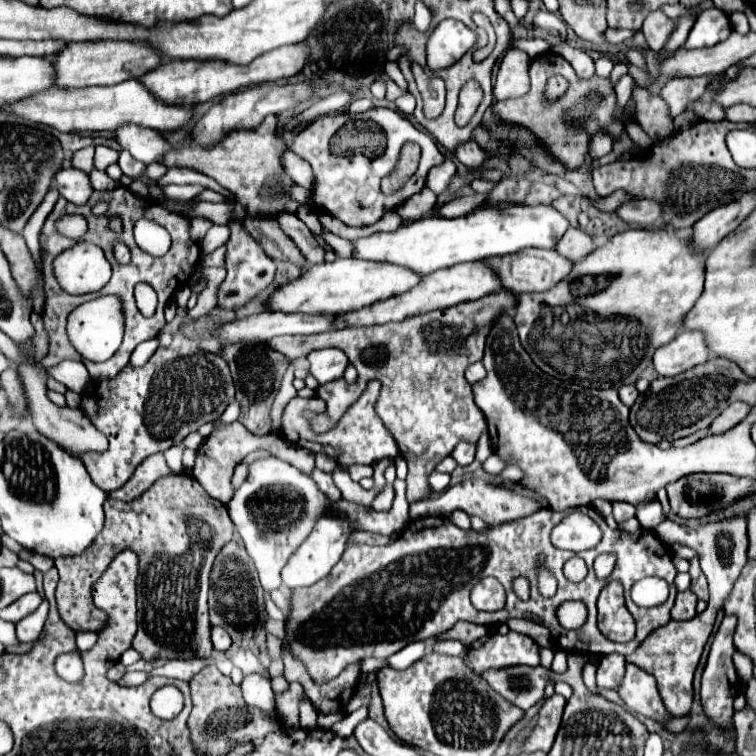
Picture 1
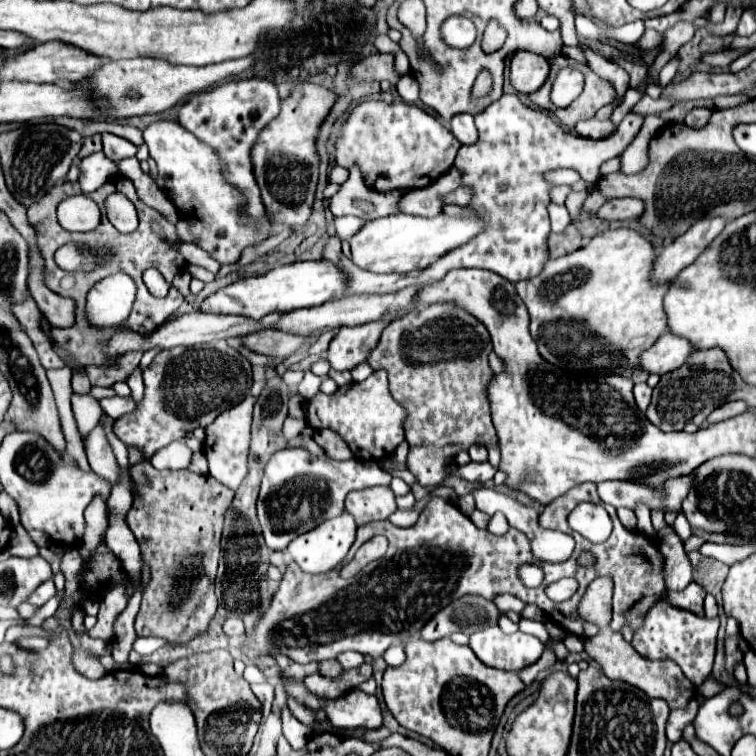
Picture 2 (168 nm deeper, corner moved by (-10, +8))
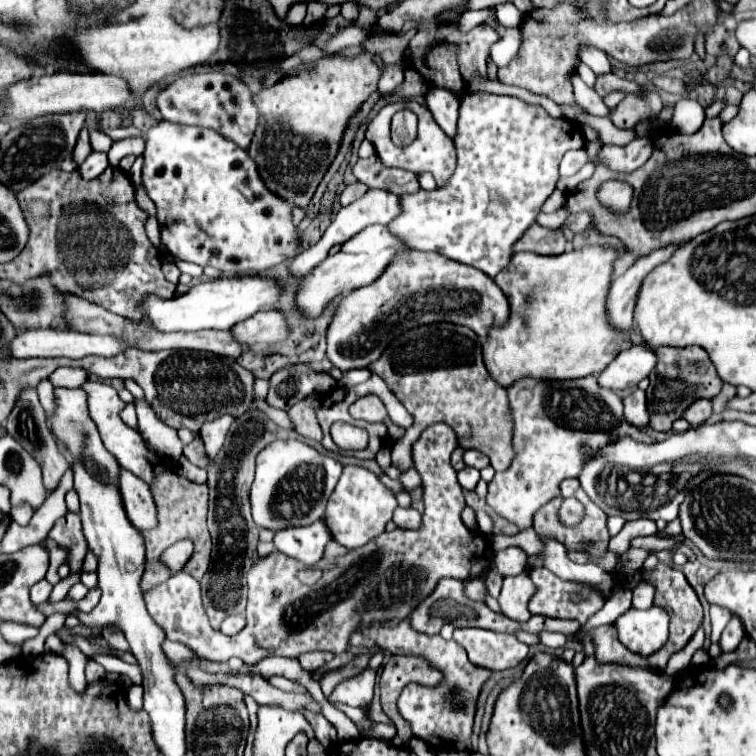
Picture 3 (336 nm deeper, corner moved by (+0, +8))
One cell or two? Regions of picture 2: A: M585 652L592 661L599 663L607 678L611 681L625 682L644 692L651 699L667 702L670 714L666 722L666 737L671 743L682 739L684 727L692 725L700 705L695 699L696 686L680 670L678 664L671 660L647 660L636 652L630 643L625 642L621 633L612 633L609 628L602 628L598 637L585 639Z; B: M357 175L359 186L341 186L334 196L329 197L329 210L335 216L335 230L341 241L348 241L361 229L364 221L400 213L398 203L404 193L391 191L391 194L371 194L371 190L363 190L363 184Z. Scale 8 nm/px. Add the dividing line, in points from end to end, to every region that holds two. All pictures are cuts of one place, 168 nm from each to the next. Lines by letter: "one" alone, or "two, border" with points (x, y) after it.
A: two, border (694, 697), (688, 701), (685, 708), (670, 711)
B: two, border (335, 217), (354, 214), (364, 220)

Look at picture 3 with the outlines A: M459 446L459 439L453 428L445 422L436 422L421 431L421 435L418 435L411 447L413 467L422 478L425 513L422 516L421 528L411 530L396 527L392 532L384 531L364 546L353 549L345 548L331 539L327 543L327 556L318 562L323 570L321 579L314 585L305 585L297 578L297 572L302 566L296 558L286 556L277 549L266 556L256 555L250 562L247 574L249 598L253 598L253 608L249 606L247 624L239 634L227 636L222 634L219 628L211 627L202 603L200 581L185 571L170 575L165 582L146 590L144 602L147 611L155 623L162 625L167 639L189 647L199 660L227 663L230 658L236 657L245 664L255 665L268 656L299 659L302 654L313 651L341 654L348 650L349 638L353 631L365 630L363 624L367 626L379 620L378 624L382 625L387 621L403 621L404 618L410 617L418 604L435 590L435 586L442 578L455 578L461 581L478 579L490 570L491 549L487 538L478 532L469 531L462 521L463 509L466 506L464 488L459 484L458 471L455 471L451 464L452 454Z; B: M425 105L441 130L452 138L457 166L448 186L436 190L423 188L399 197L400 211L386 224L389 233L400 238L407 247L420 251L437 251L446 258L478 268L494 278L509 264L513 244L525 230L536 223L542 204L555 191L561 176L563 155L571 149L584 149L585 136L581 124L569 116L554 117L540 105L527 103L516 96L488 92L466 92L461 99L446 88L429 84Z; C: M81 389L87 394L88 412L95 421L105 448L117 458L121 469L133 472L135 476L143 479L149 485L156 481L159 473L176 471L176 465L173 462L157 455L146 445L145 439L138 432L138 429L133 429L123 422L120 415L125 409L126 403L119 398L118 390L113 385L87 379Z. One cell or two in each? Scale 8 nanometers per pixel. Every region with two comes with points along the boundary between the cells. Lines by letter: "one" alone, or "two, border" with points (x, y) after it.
A: one
B: two, border (460, 99), (457, 119), (453, 138)
C: one

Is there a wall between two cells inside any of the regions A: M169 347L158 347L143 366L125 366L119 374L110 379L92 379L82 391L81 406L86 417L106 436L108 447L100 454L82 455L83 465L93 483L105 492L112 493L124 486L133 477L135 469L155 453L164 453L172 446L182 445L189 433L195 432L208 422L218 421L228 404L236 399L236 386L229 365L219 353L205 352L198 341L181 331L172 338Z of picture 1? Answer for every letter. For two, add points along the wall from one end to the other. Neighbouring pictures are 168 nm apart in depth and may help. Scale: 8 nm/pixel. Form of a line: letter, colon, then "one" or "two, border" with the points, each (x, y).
A: one

